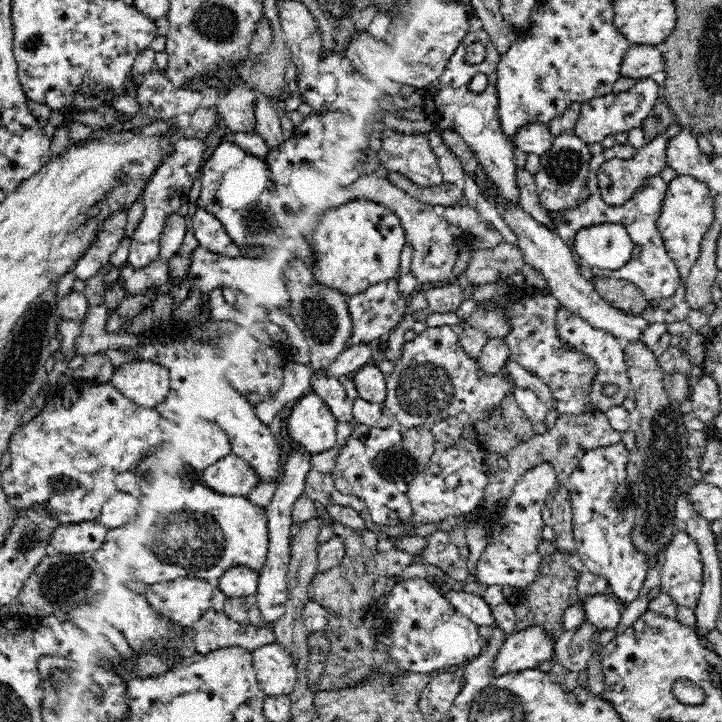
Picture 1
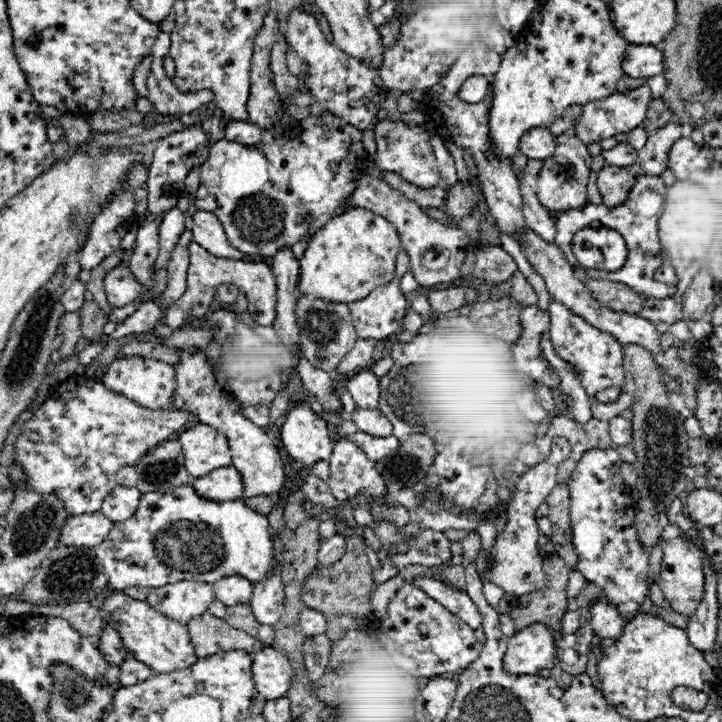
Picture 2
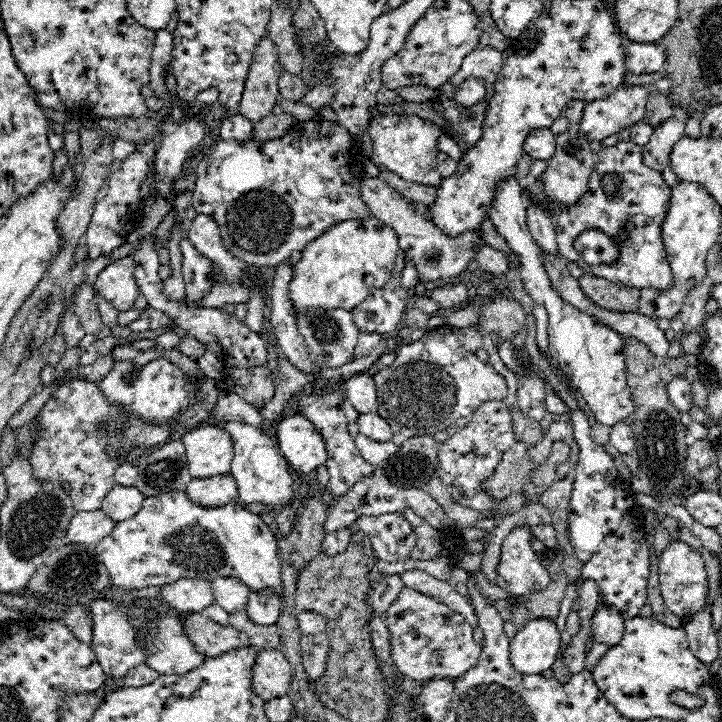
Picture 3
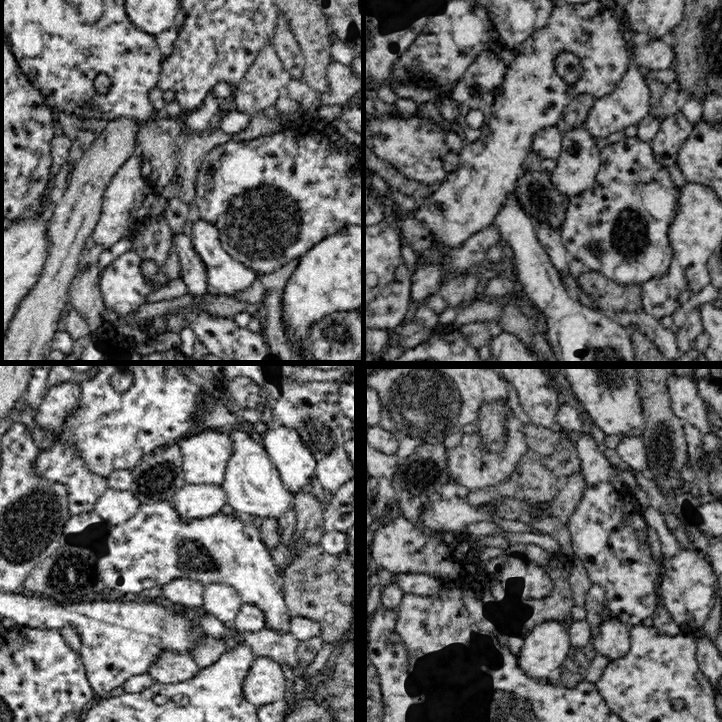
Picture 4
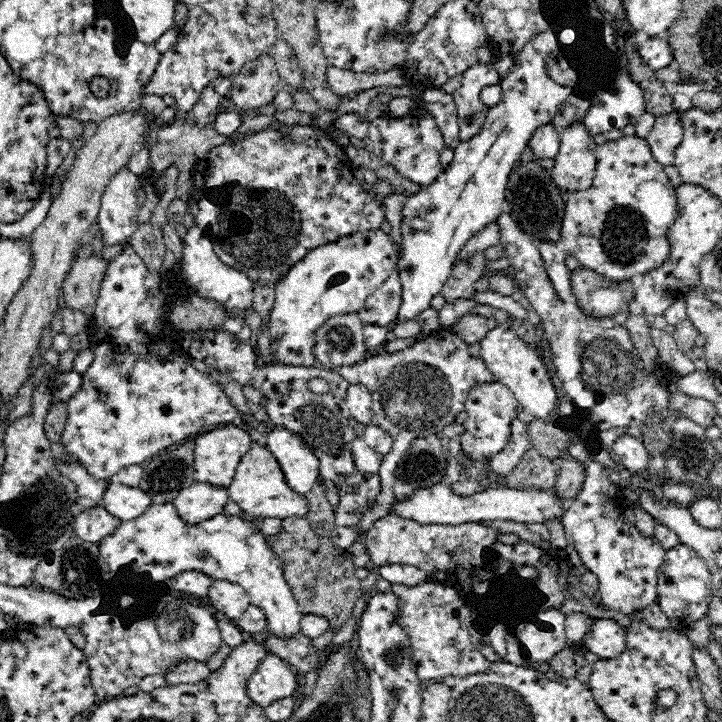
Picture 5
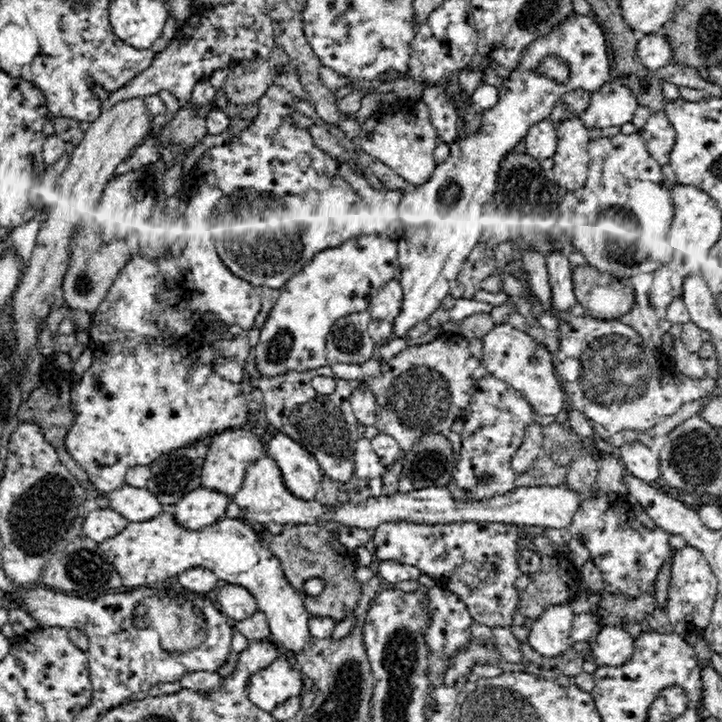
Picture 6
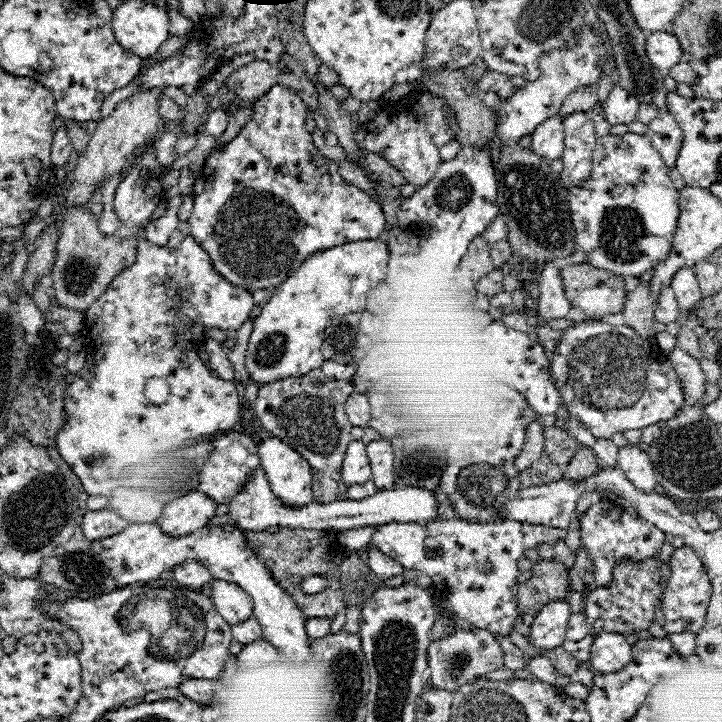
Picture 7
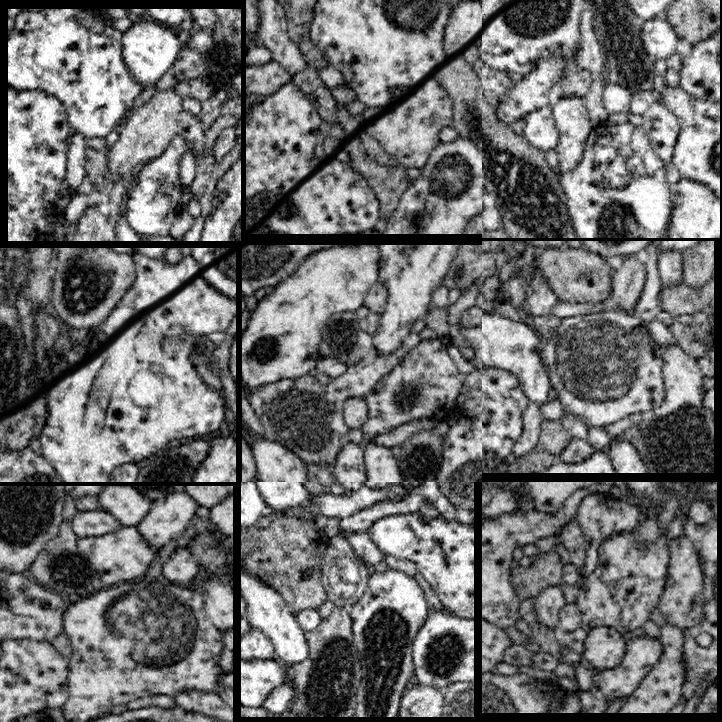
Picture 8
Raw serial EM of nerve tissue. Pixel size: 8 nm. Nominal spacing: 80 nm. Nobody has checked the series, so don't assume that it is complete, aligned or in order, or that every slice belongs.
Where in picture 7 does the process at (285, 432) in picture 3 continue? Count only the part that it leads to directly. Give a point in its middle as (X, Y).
(290, 476)

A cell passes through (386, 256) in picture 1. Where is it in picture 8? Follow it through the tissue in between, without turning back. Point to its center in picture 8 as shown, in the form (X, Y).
(283, 341)

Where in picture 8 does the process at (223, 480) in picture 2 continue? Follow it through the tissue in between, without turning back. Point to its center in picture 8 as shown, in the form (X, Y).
(167, 520)

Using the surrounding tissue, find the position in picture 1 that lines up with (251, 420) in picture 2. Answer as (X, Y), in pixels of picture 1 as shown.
(253, 416)

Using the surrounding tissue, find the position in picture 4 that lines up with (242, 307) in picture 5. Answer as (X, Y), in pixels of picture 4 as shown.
(246, 305)

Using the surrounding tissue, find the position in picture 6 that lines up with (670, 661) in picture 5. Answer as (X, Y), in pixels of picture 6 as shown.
(676, 662)

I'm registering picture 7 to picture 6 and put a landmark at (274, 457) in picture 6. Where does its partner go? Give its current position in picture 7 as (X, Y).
(268, 456)

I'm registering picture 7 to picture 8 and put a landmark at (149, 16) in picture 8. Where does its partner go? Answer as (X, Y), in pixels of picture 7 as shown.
(137, 1)

